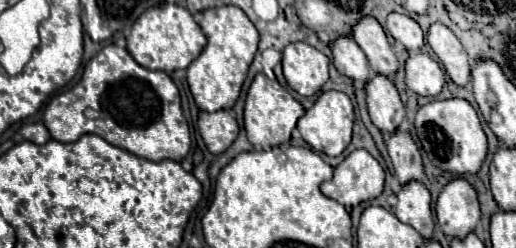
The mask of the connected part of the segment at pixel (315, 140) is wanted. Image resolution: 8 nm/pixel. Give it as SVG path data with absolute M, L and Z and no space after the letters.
M330 90L322 92L320 98L314 102L314 106L306 110L306 114L298 120L298 132L316 152L324 152L326 156L340 156L344 148L350 144L352 124L354 124L354 108L350 98L344 92Z

